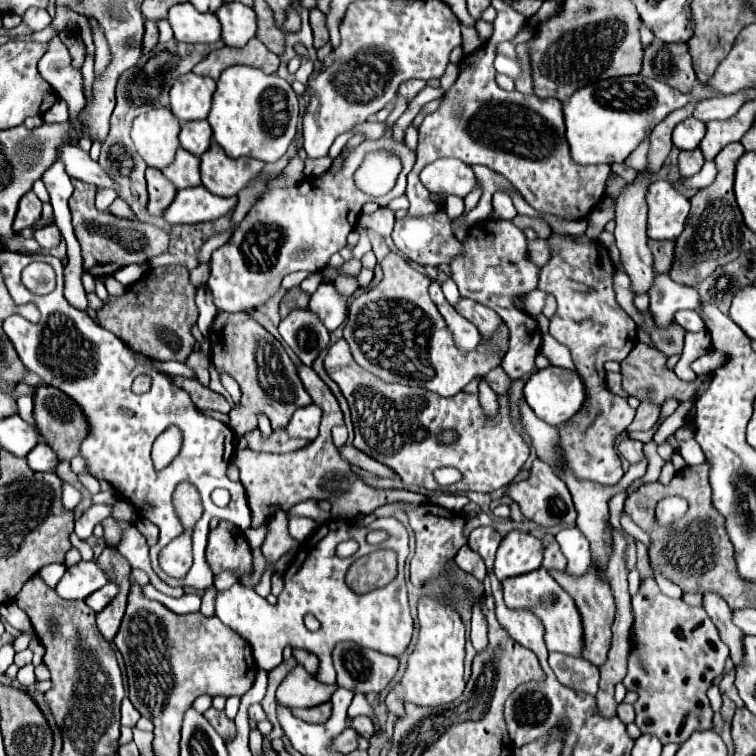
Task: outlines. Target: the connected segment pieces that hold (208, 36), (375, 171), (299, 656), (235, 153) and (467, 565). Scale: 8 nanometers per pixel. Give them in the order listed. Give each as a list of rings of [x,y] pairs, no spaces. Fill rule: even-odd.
[[[192,3],[174,5],[168,11],[168,21],[176,41],[184,43],[216,43],[220,41],[220,21],[214,13],[198,13]]]
[[[378,151],[366,155],[362,167],[356,171],[356,185],[366,195],[380,197],[394,187],[398,173],[400,173],[400,159],[386,151]]]
[[[294,651],[294,659],[298,665],[302,665],[306,671],[314,671],[314,667],[318,665],[318,659],[312,653],[304,653],[304,651]]]
[[[234,65],[222,71],[212,99],[208,123],[214,141],[228,157],[254,157],[264,163],[278,161],[290,147],[300,119],[298,97],[288,81],[278,75],[266,75],[260,69]]]
[[[464,545],[464,547],[458,551],[458,555],[454,557],[454,561],[456,561],[456,565],[458,565],[462,571],[474,575],[478,581],[482,581],[482,579],[486,577],[484,559],[482,559],[478,553],[472,551],[468,545]]]

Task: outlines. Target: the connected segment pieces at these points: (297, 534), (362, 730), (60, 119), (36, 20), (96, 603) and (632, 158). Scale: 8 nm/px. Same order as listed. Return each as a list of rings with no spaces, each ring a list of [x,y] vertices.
[[[294,517],[290,519],[290,525],[288,525],[288,531],[292,535],[292,539],[296,541],[306,541],[314,531],[316,531],[316,521],[314,519],[308,519],[308,517]]]
[[[364,715],[354,717],[354,719],[352,719],[352,727],[358,729],[358,733],[360,733],[362,737],[368,737],[368,739],[370,739],[370,737],[374,735],[374,723],[372,723],[370,717],[364,717]]]
[[[58,99],[56,105],[42,115],[42,119],[44,119],[46,123],[68,123],[68,121],[70,121],[70,115],[68,115],[68,105],[66,105],[66,101]]]
[[[36,7],[28,9],[28,13],[24,13],[22,21],[24,21],[32,31],[42,31],[42,29],[46,29],[46,27],[52,23],[48,11],[44,11],[44,9],[36,9]]]
[[[108,583],[108,585],[104,585],[102,589],[98,589],[96,593],[90,595],[86,599],[86,605],[98,613],[98,611],[102,611],[116,597],[116,593],[118,593],[118,585],[116,583]]]
[[[650,132],[647,134],[643,142],[629,155],[625,160],[627,166],[635,169],[636,171],[643,170],[647,165],[647,153],[649,150]]]

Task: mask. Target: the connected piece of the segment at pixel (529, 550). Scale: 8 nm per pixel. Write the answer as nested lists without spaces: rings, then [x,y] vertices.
[[[510,531],[498,547],[494,575],[504,581],[508,577],[534,571],[542,565],[542,551],[542,543],[530,533]]]

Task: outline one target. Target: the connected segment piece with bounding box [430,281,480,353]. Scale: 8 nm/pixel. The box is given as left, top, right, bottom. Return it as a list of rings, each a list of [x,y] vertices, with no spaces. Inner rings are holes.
[[[432,281],[430,297],[436,303],[436,307],[440,309],[442,317],[444,317],[444,321],[446,321],[446,325],[448,325],[448,329],[450,329],[454,341],[456,341],[456,347],[462,349],[464,353],[476,349],[476,345],[480,343],[478,329],[468,319],[460,317],[460,313],[456,313],[456,309],[444,299],[444,293],[442,293],[438,281]]]

